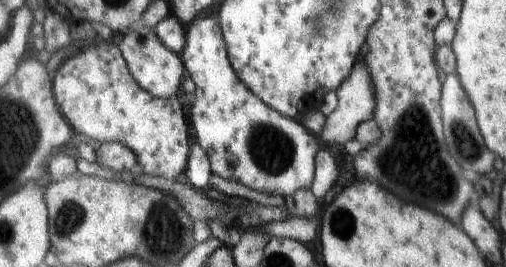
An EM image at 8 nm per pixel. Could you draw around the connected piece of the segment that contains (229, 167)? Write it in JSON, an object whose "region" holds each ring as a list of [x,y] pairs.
{"region":[[[214,18],[196,19],[186,27],[186,32],[186,44],[180,57],[185,72],[191,76],[195,84],[191,118],[196,138],[208,155],[213,174],[218,174],[224,180],[238,182],[257,192],[278,194],[284,198],[292,196],[296,190],[311,190],[316,170],[316,154],[320,148],[312,132],[298,120],[276,112],[246,88],[228,60],[222,31]]]}

